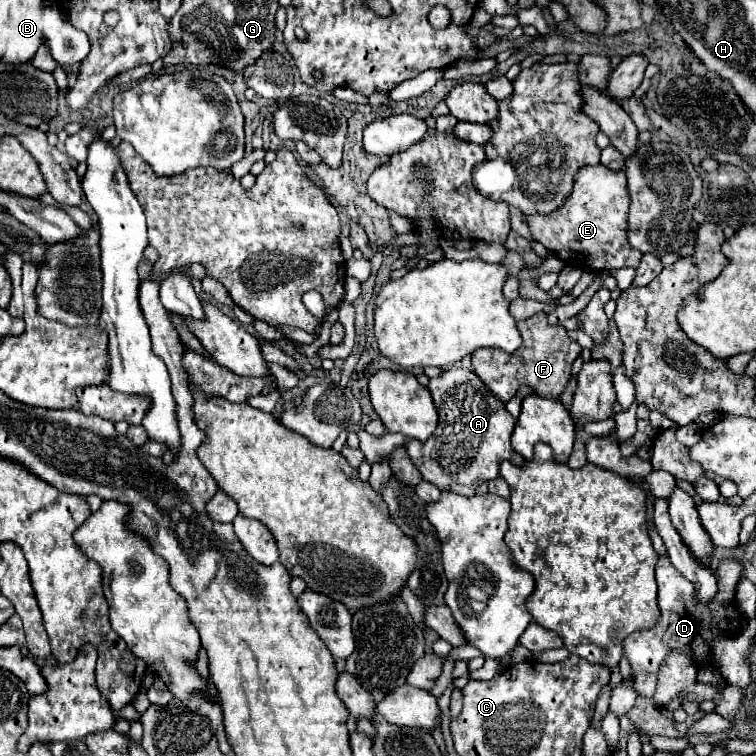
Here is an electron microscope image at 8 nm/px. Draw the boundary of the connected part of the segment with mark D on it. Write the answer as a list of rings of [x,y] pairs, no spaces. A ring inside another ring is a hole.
[[[660,556],[656,564],[656,582],[658,582],[658,606],[660,606],[660,620],[652,630],[634,632],[624,638],[622,648],[624,656],[632,668],[632,686],[638,696],[648,698],[654,704],[654,692],[658,682],[658,670],[670,652],[680,652],[692,660],[692,664],[700,670],[706,666],[716,668],[714,662],[714,632],[718,636],[736,638],[744,630],[744,614],[736,604],[736,584],[740,580],[744,566],[736,558],[724,558],[718,566],[718,592],[710,602],[700,602],[696,598],[696,588],[692,582],[684,582],[682,574],[672,566],[668,556]]]

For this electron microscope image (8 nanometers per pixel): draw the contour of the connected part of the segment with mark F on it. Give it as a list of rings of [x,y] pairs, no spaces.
[[[544,312],[528,320],[520,320],[516,326],[522,336],[522,346],[512,354],[492,348],[478,348],[472,354],[472,370],[486,384],[486,388],[502,402],[508,402],[522,384],[532,388],[534,394],[542,398],[560,398],[570,380],[570,366],[580,356],[582,346],[568,336],[568,330],[564,326],[548,324]]]

